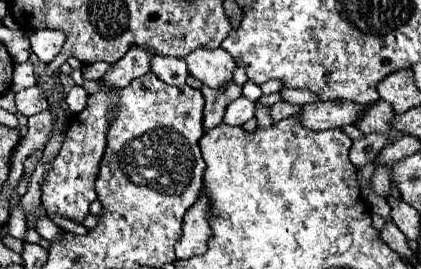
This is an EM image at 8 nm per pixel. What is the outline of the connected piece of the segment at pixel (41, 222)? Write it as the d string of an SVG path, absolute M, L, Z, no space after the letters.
M38 216L34 228L36 228L36 232L38 232L42 238L46 238L46 240L50 240L50 242L60 240L60 234L64 234L62 228L56 226L56 224L52 224L52 220L50 220L48 216Z

